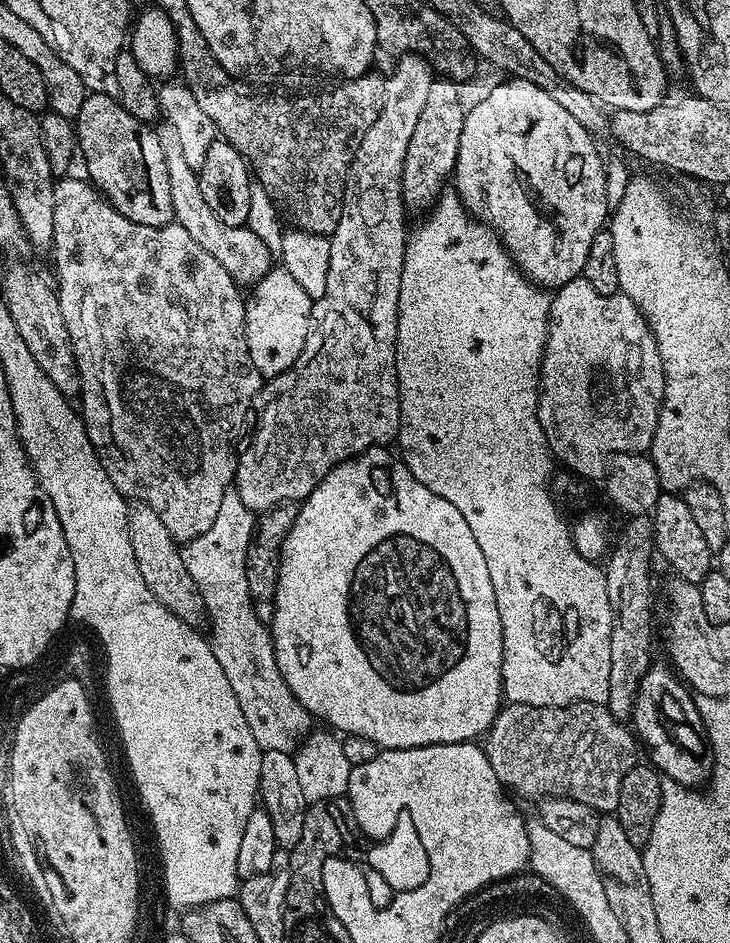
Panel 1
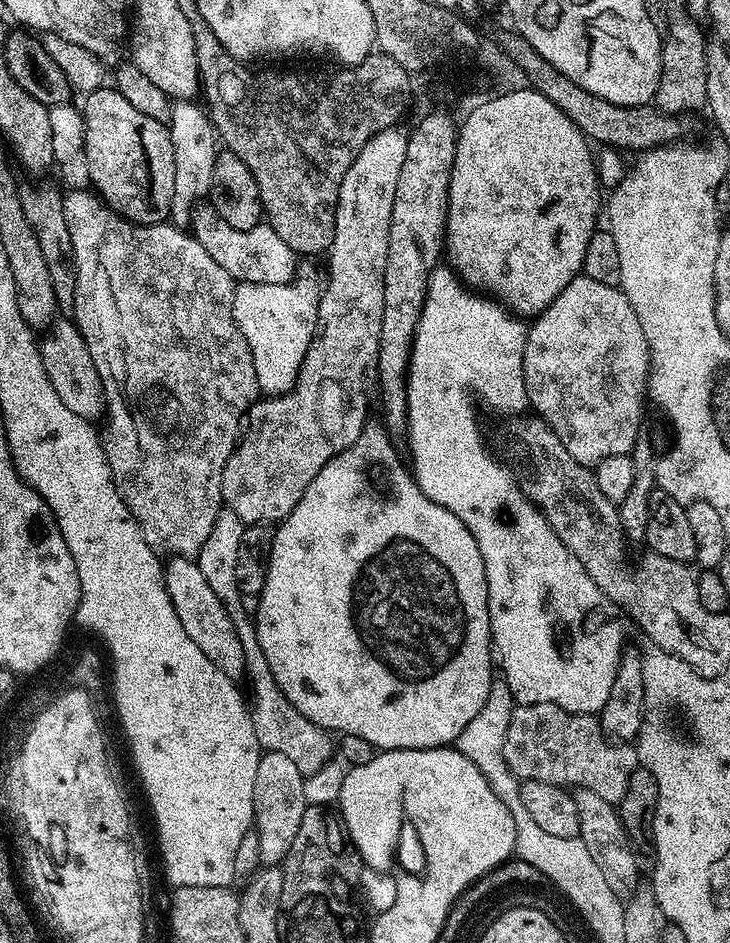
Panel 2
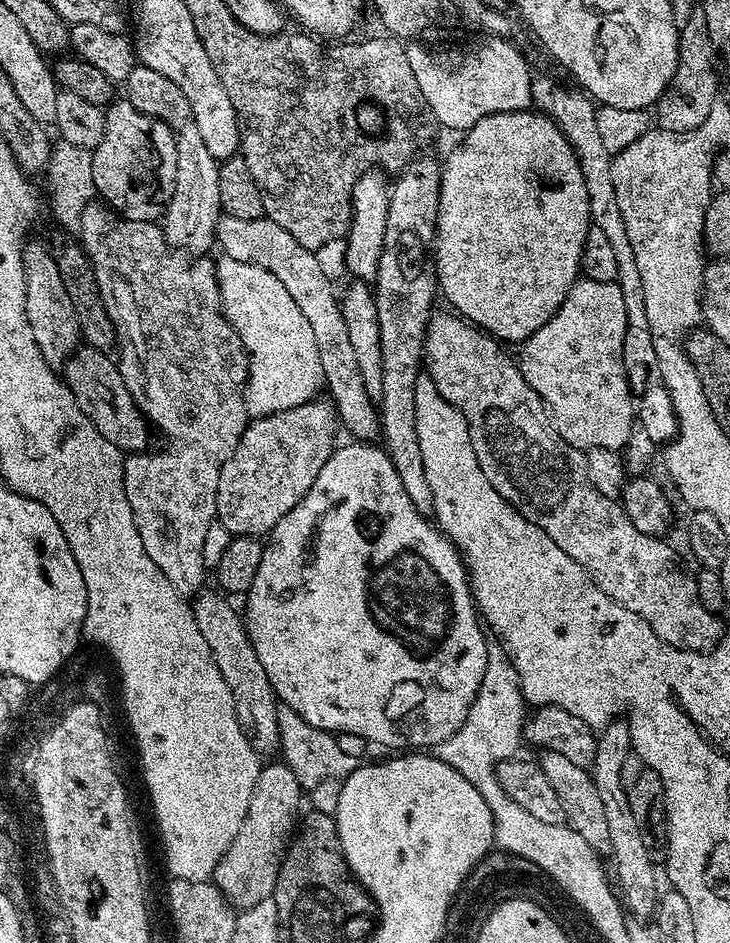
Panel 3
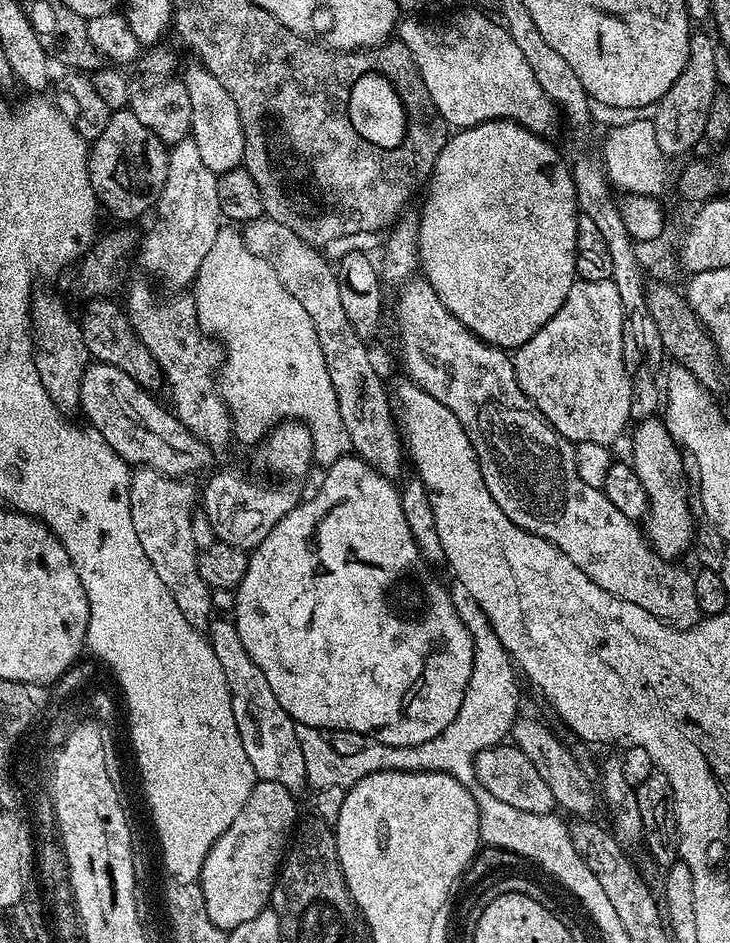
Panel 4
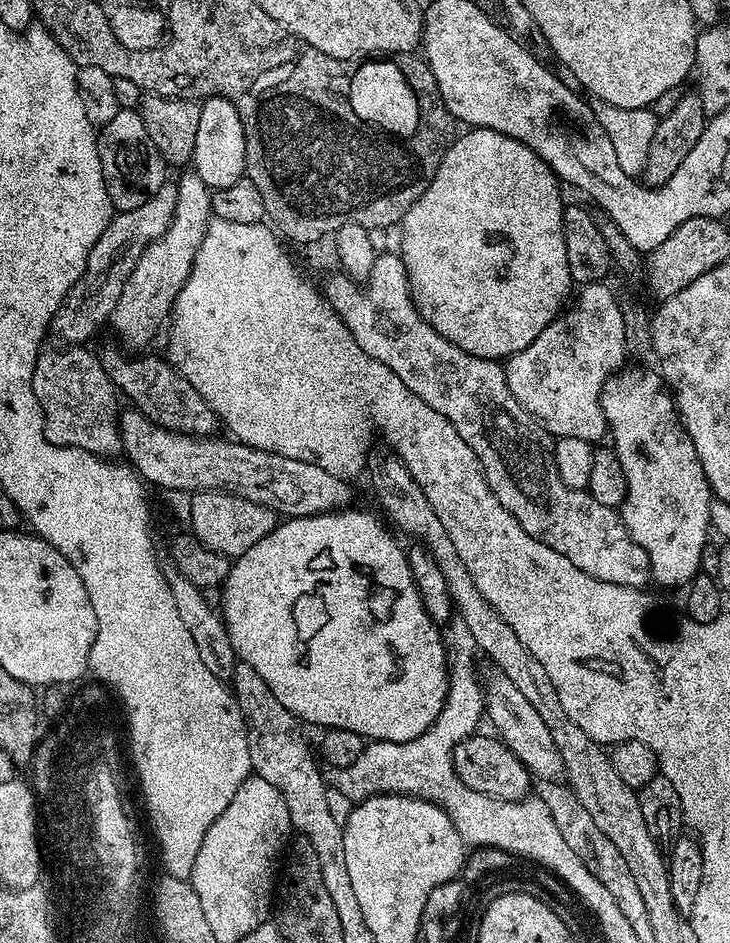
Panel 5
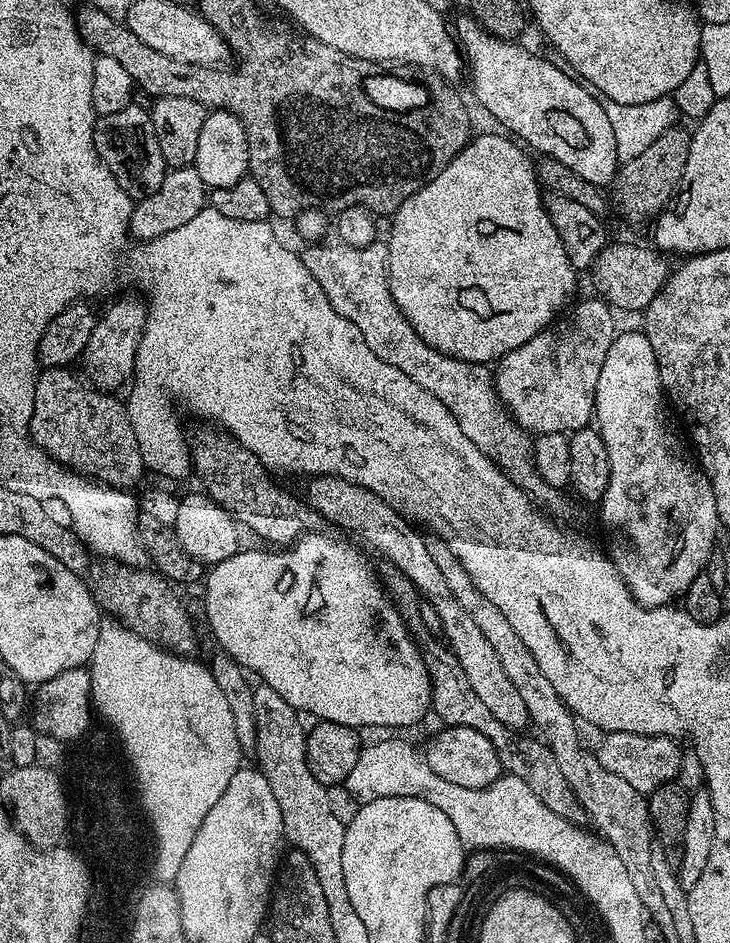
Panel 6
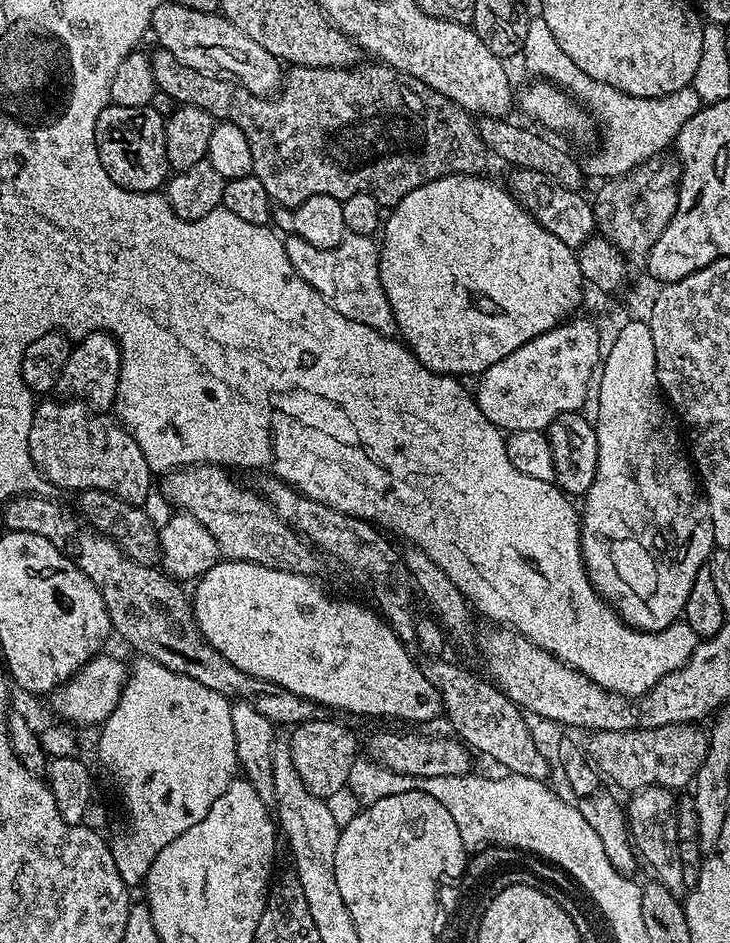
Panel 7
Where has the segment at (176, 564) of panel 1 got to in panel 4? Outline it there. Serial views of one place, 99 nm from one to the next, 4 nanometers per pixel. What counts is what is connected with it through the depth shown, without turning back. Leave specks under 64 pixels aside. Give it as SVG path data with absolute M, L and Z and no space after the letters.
M213 619L206 629L206 635L222 666L222 674L226 674L234 722L238 722L238 734L250 758L250 766L254 766L259 779L276 780L294 794L305 791L306 762L298 746L297 723L290 718L290 714L286 714L286 710L282 710L278 698L274 698L274 690L270 690L270 682L266 682L266 674L262 674L254 658L246 654L246 646L242 646L242 638L238 638L235 623L231 619Z

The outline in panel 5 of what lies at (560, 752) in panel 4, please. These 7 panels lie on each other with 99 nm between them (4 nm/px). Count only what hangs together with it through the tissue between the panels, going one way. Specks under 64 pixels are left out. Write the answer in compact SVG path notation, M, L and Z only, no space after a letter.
M489 672L488 680L486 676L483 685L484 710L487 723L492 723L491 731L527 766L533 777L539 781L560 780L564 776L562 754L558 754L558 746L554 746L554 737L546 722L542 722L538 710L530 706L530 701L521 694L518 686L514 686L514 682L510 682L510 678L506 678L504 672Z

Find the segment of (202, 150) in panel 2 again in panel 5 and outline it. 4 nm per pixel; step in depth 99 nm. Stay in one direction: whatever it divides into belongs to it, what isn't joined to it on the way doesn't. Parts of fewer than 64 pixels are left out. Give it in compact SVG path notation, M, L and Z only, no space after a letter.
M194 171L185 172L188 173L176 184L178 202L166 234L146 246L142 258L138 258L138 266L134 266L134 274L130 274L126 286L122 286L122 298L118 298L118 306L114 306L112 311L110 328L132 350L147 349L144 347L155 338L156 331L165 327L172 314L172 303L192 273L192 263L208 229L208 221L213 219L212 192Z

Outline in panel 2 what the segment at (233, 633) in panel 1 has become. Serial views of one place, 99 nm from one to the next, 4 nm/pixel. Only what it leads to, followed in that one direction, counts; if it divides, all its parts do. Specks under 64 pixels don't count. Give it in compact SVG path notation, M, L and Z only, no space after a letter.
M221 510L214 522L214 530L210 530L210 538L206 538L206 543L202 545L199 556L195 557L195 562L202 570L206 582L210 582L214 594L218 594L220 601L228 605L228 613L236 627L236 633L244 651L246 676L247 679L252 679L250 711L254 722L254 734L258 734L261 749L264 752L282 754L285 758L290 758L294 761L294 766L298 766L298 770L306 777L314 774L314 770L322 770L322 766L326 766L333 759L334 740L328 729L320 728L314 722L310 722L310 718L294 710L290 698L282 694L278 682L274 682L270 674L270 662L266 662L266 654L262 654L253 617L249 615L242 603L236 581L238 545L242 542L245 527L246 525L233 512Z

